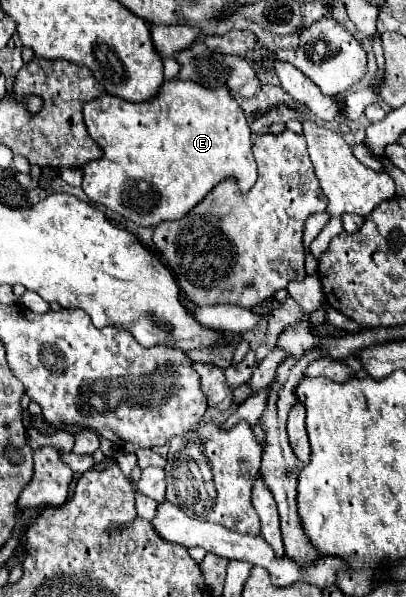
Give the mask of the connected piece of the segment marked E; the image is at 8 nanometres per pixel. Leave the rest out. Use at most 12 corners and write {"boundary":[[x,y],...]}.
{"boundary":[[225,89],[83,107],[83,191],[139,227],[257,179]]}

